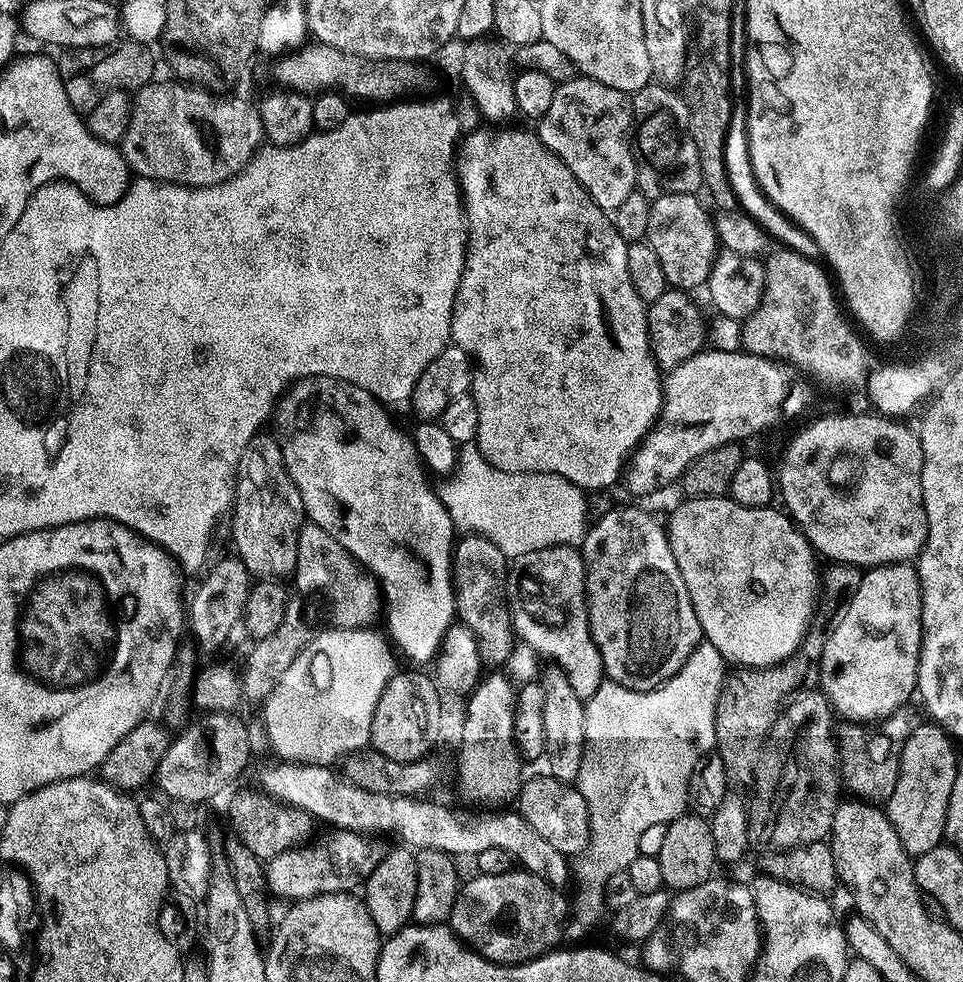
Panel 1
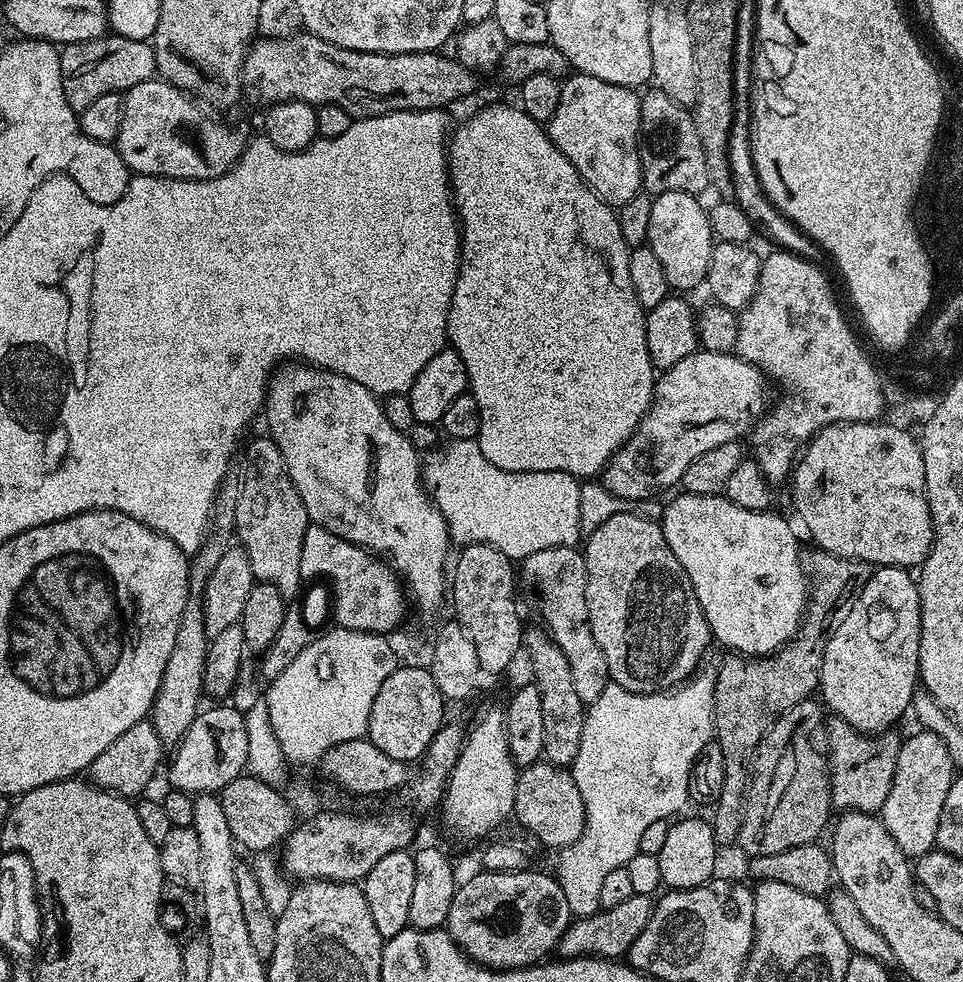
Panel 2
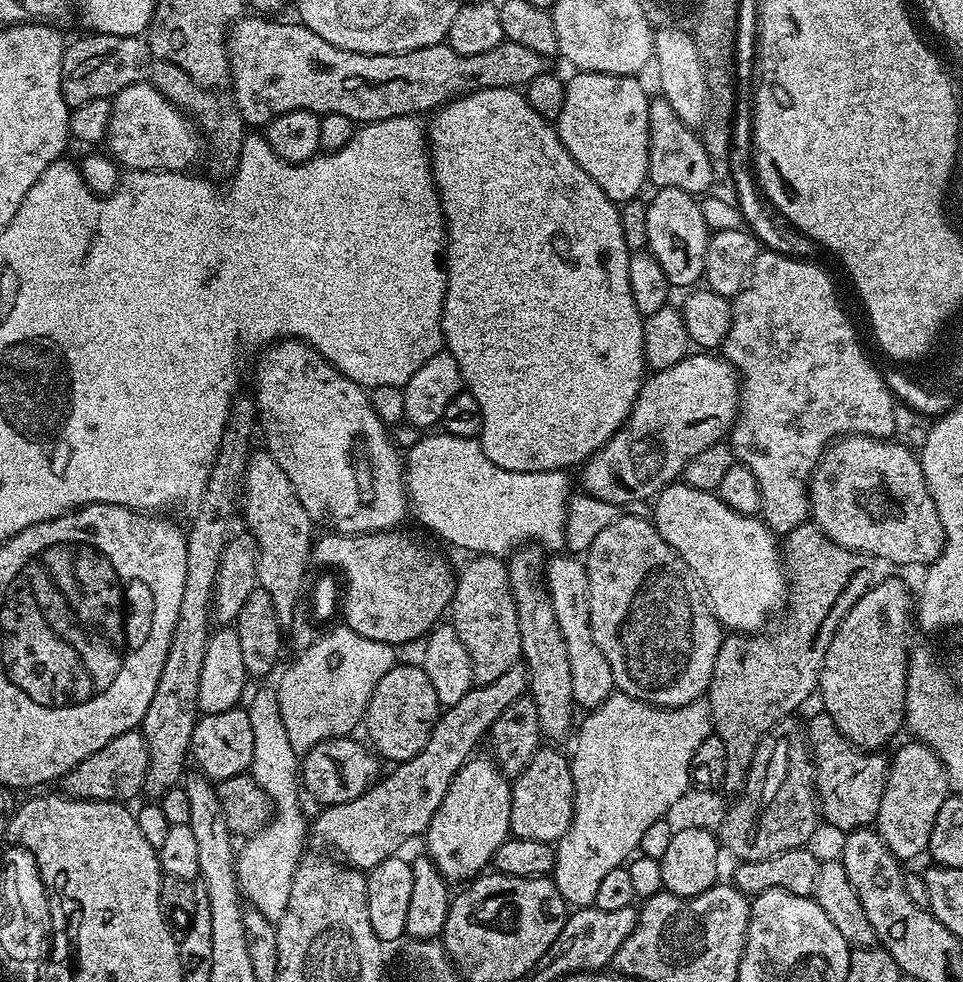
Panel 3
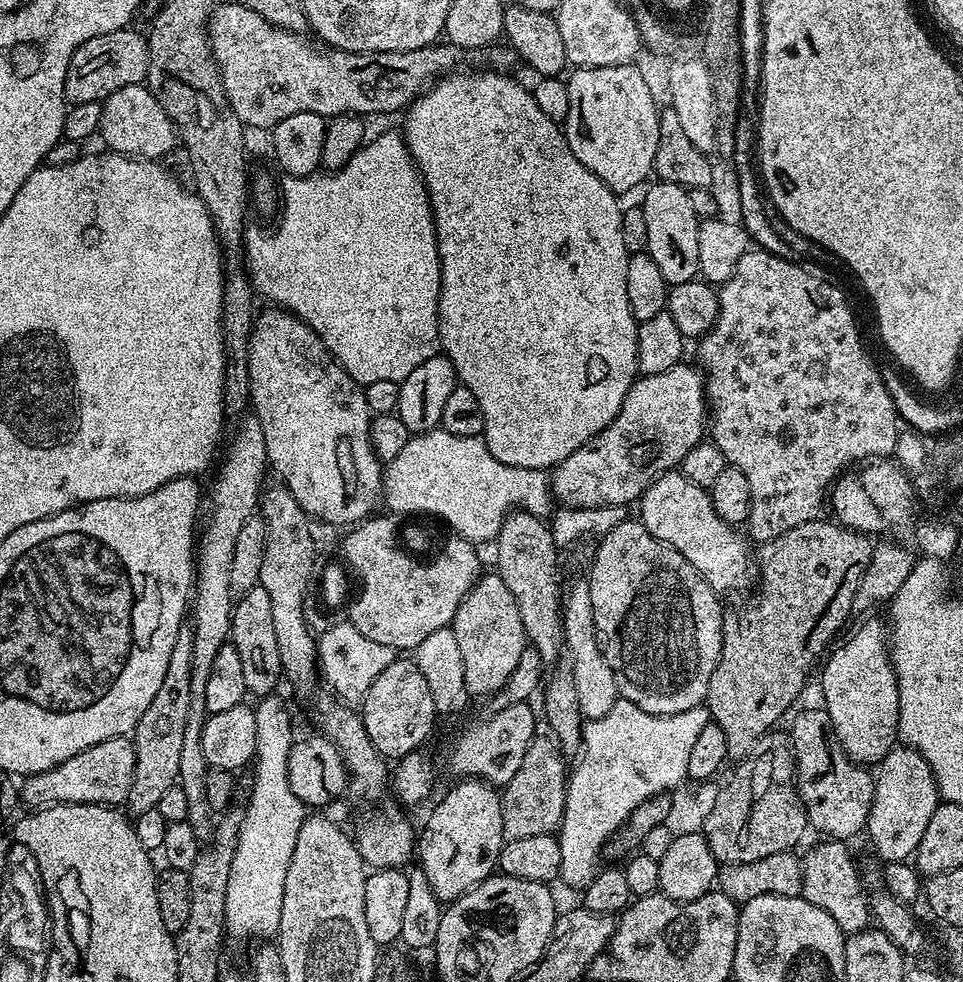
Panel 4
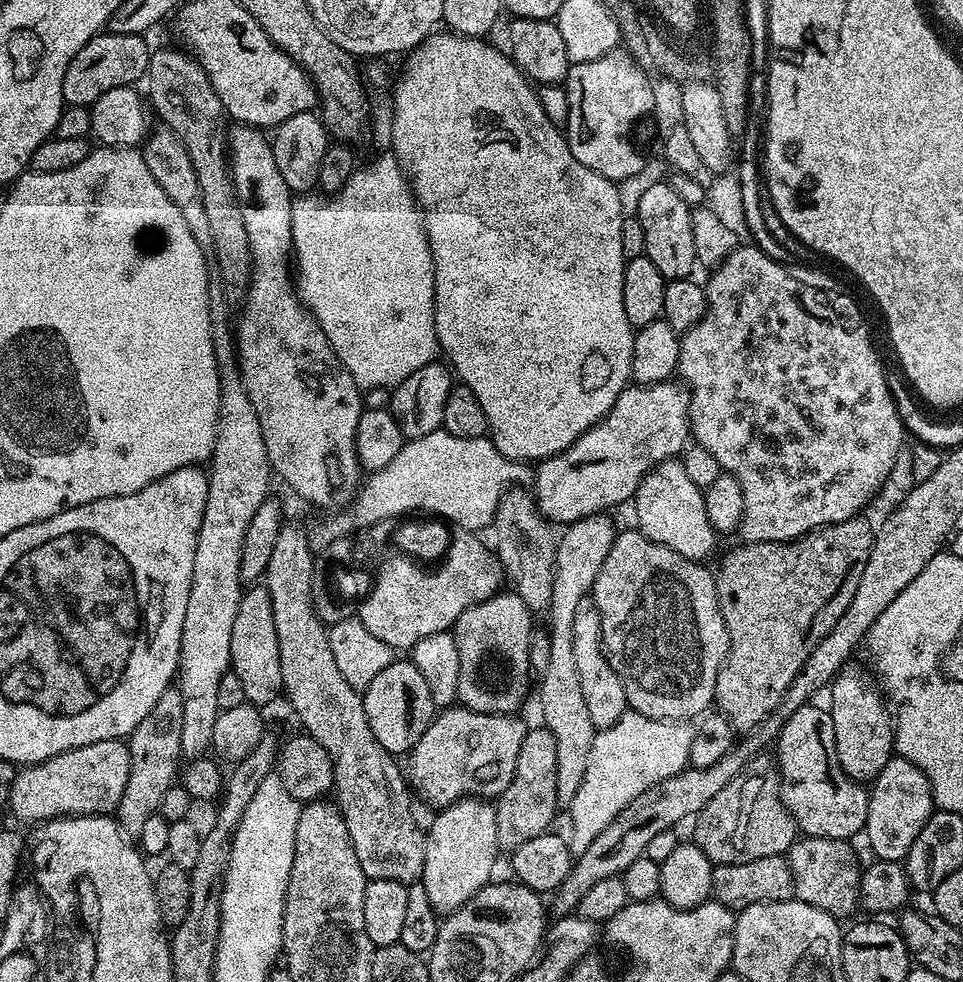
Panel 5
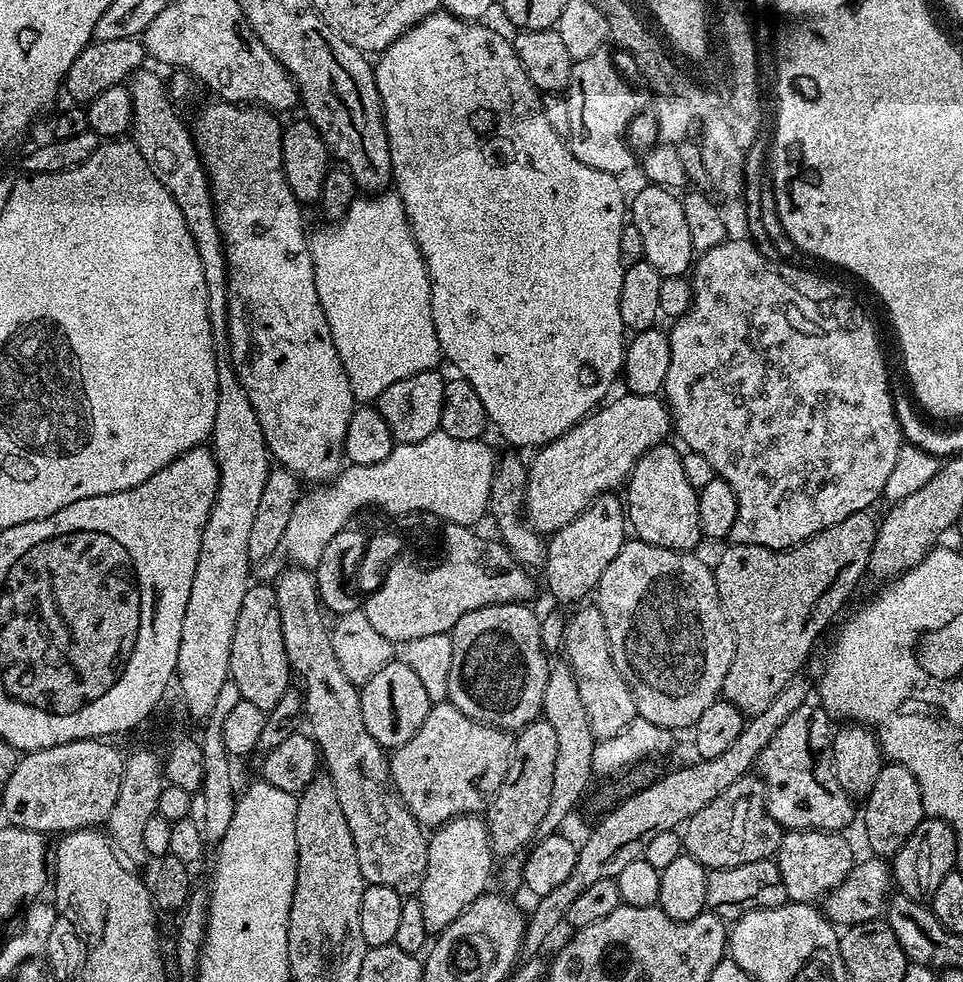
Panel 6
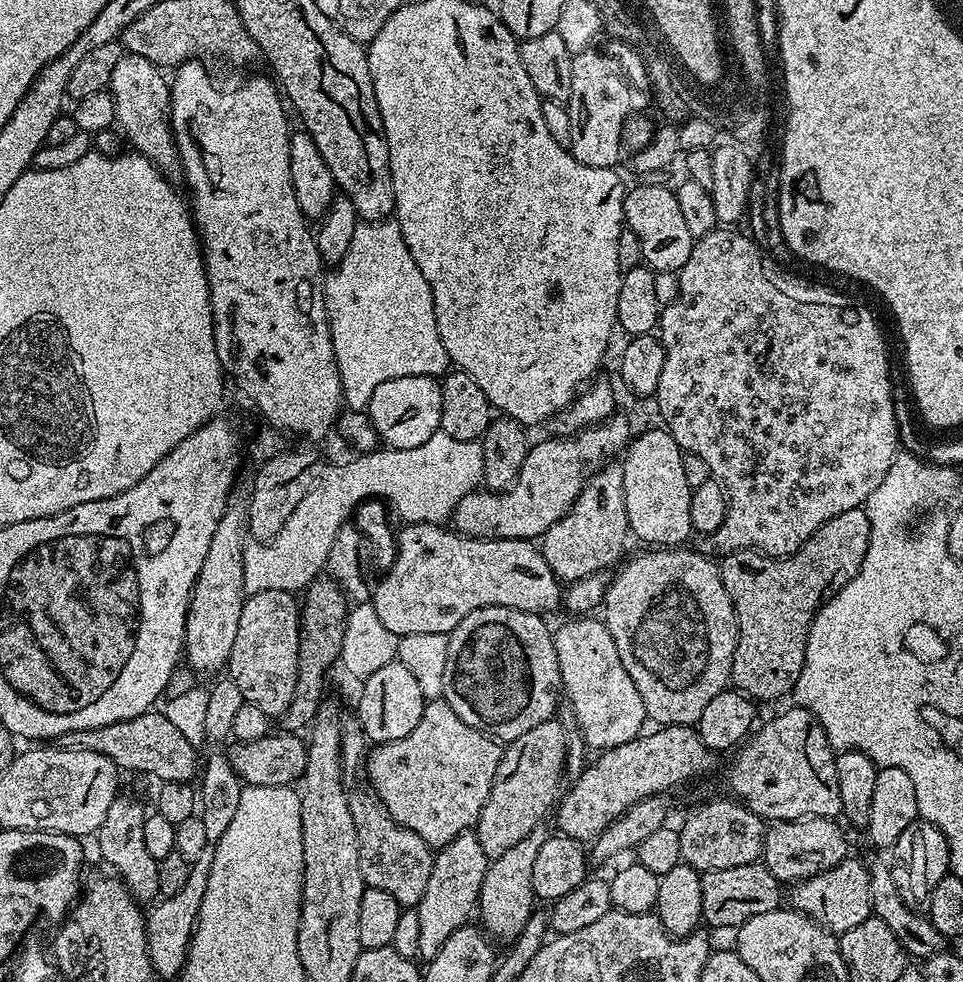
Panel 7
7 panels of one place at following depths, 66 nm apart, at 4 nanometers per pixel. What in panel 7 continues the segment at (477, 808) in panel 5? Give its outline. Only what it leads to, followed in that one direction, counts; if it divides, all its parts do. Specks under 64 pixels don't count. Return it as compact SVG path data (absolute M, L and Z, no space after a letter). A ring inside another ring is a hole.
M472 830L458 834L454 842L433 855L426 894L422 894L422 902L415 907L418 914L418 950L421 961L432 960L434 954L442 950L446 938L450 938L454 930L465 927L471 921L468 920L471 916L473 919L480 902L482 878L486 878L489 863L490 857L484 853L475 831Z

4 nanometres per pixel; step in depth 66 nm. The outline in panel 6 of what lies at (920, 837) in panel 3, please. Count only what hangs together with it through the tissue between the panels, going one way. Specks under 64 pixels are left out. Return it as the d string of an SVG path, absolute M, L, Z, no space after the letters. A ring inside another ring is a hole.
M885 763L877 780L874 781L874 790L870 790L870 794L863 804L864 836L868 839L869 846L872 847L870 852L873 857L891 858L895 856L898 849L906 842L908 835L926 818L922 806L922 790L918 790L918 782L914 778L914 774L910 774L910 770L906 770L906 766L901 764Z

